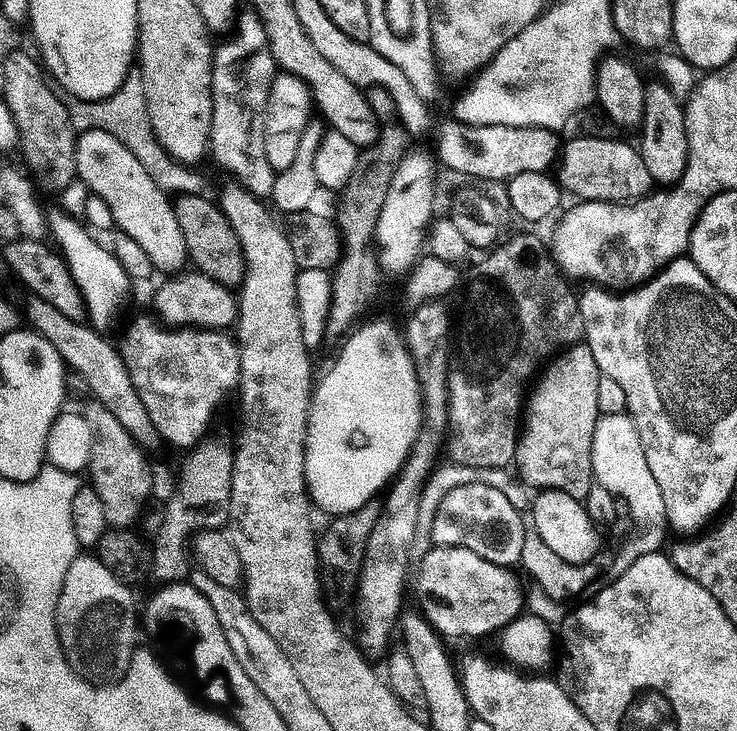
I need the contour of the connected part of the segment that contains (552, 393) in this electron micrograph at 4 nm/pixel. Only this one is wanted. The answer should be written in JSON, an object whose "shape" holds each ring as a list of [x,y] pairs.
{"shape":[[[586,346],[569,348],[563,355],[547,365],[542,379],[535,385],[527,401],[526,419],[522,424],[520,445],[516,451],[515,467],[520,468],[519,479],[529,487],[535,490],[576,494],[579,493],[578,490],[583,484],[591,485],[593,483],[592,443],[596,423],[600,421],[602,415],[600,384],[602,385],[600,367],[598,362],[594,362],[594,354]]]}

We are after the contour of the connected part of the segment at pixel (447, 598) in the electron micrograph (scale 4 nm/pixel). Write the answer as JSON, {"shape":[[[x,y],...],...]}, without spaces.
{"shape":[[[432,546],[422,558],[420,578],[414,582],[414,588],[420,591],[418,606],[441,637],[449,641],[480,640],[495,632],[503,633],[509,624],[521,619],[525,611],[524,588],[515,571],[500,568],[462,548]]]}

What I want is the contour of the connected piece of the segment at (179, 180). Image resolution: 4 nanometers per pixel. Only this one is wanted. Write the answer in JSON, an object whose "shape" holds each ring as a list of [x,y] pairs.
{"shape":[[[129,75],[124,85],[110,98],[105,100],[73,99],[68,104],[68,109],[77,133],[98,130],[106,131],[107,134],[112,134],[114,138],[118,138],[119,142],[124,143],[127,150],[130,150],[131,154],[134,154],[138,161],[142,162],[143,169],[170,197],[205,195],[204,176],[200,170],[193,170],[185,164],[180,164],[156,137],[156,130],[152,125],[150,106],[148,105],[148,86],[144,82],[143,75]]]}

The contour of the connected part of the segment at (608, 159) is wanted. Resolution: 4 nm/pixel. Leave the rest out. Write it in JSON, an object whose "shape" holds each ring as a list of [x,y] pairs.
{"shape":[[[582,136],[563,145],[556,179],[560,188],[582,202],[611,202],[626,204],[642,200],[654,180],[641,151],[620,140]]]}

